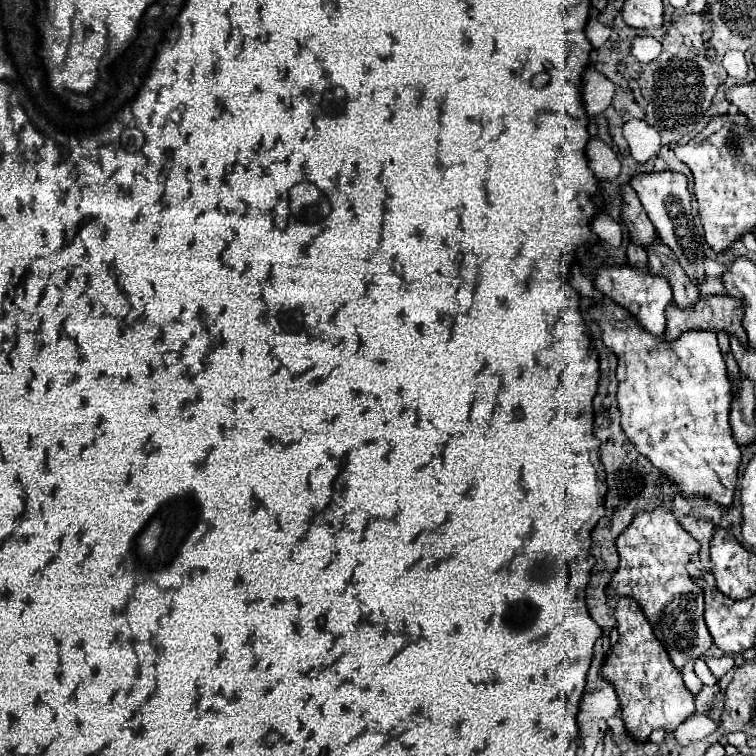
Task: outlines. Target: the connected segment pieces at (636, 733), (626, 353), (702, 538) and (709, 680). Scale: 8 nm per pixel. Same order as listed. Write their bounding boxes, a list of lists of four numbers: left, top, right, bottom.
[[600,597,694,741],[588,299,740,507],[680,515,714,571],[694,659,718,685]]

